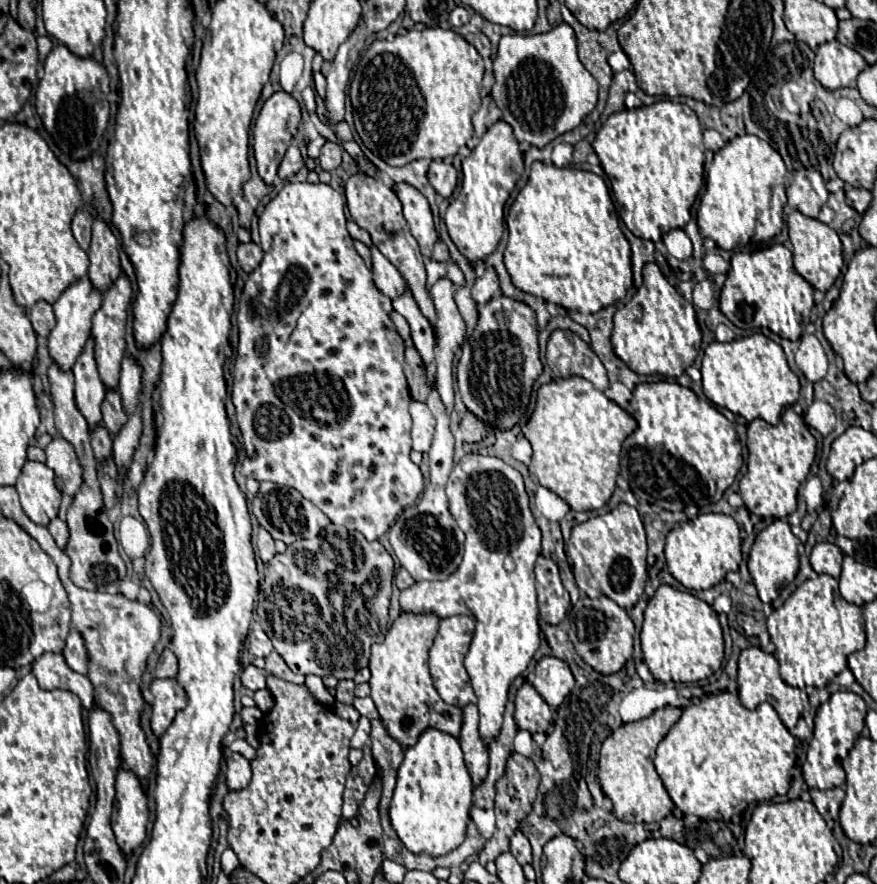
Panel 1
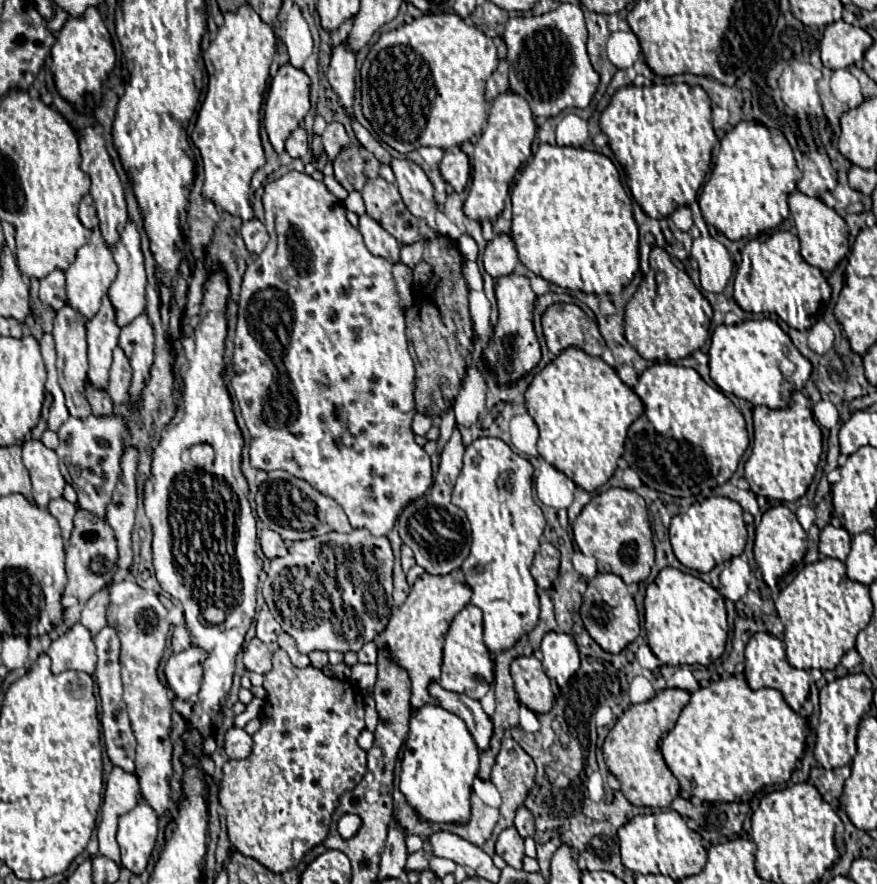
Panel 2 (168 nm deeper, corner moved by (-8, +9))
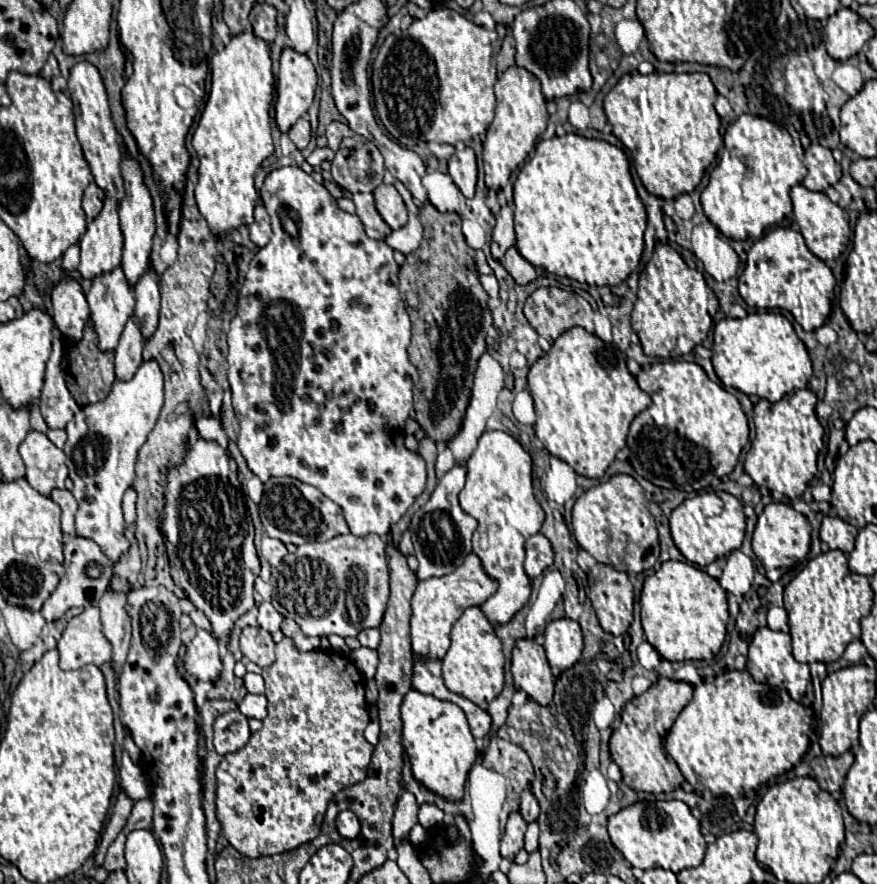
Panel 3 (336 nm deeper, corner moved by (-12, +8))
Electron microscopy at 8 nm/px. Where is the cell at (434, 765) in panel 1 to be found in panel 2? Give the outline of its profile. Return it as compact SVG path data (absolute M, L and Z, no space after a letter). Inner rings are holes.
M422 706L410 718L410 732L406 738L402 774L400 774L400 792L406 796L408 804L414 808L420 820L432 824L468 824L470 820L470 794L472 782L478 776L478 756L480 750L472 740L464 720L440 706Z

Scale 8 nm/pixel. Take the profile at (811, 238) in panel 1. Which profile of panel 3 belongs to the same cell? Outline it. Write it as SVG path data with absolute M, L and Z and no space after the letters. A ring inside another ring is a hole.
M794 185L790 189L790 197L794 205L794 217L800 227L798 231L804 235L808 249L822 261L832 261L840 253L844 253L850 243L850 225L848 225L846 211L840 209L836 203L832 203L826 193L808 191L804 185Z

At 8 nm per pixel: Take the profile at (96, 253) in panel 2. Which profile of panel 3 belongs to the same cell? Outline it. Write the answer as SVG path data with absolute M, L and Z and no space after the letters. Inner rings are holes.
M106 195L100 215L88 223L88 229L80 239L82 251L78 271L84 279L94 279L100 273L112 271L122 263L122 247L124 237L118 221L118 205Z

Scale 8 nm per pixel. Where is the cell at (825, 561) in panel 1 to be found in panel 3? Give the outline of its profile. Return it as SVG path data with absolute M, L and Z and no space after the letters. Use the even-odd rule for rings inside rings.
M824 517L820 525L820 539L828 543L830 549L840 549L850 553L854 549L854 539L858 529L840 517Z

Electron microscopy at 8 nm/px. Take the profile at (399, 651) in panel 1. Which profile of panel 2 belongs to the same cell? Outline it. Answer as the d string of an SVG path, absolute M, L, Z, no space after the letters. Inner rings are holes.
M454 570L446 576L432 576L424 574L412 586L406 602L392 614L384 632L378 634L374 640L378 650L386 650L392 662L404 668L410 676L410 690L412 690L412 710L416 712L424 704L438 706L436 698L428 694L428 686L440 680L440 666L442 666L442 644L448 632L452 618L470 602L470 588L464 584L464 576L460 570Z

